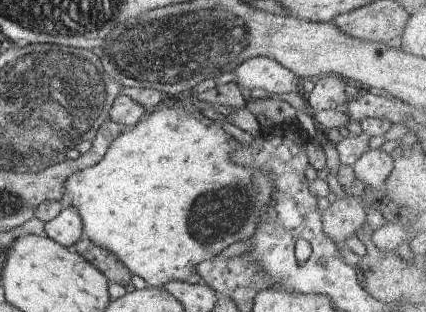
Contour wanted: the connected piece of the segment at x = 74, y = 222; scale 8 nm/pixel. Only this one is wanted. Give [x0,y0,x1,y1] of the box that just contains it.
[45,204,84,247]

